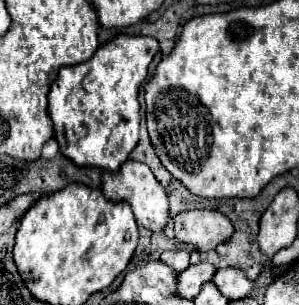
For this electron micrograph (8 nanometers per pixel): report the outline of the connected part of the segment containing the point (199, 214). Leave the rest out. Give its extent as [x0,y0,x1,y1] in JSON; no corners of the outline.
[174,209,234,251]

